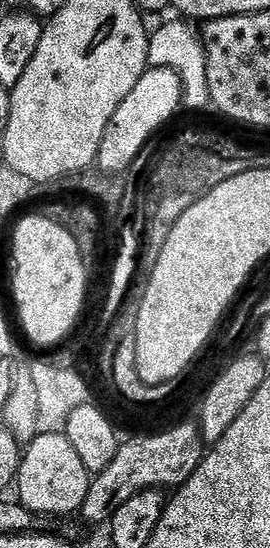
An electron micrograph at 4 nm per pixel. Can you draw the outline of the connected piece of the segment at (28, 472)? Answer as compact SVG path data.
M65 432L61 433L38 433L25 446L22 461L18 464L18 475L16 478L16 500L32 514L46 517L66 517L69 513L77 514L82 508L84 499L88 499L88 487L92 480L92 474L84 467L80 454L68 443Z

